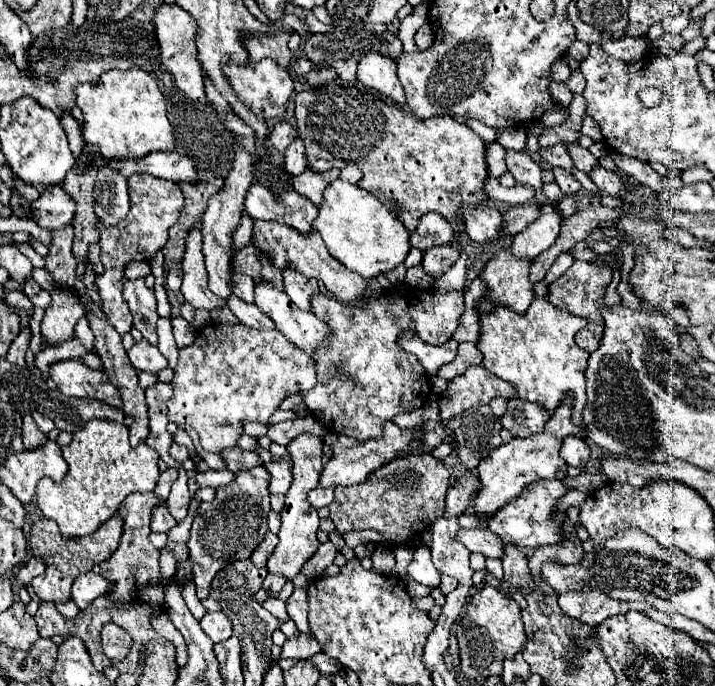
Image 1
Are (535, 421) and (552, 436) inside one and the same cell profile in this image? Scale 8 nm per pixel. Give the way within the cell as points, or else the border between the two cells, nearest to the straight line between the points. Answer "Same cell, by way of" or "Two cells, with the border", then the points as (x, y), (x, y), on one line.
Two cells, with the border (513, 437), (527, 438), (538, 435), (541, 431), (544, 431), (545, 425), (549, 422), (552, 414)

